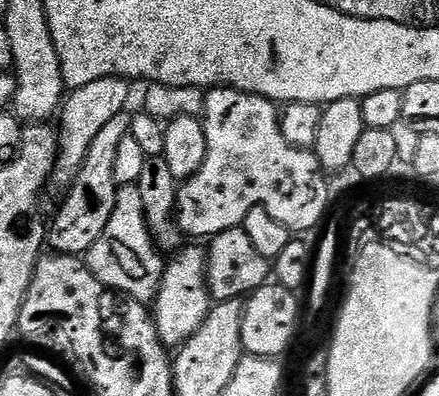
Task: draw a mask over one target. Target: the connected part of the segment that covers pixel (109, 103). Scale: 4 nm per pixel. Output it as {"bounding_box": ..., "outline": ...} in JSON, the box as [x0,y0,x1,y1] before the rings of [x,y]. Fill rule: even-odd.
{"bounding_box":[50,77,129,190],"outline":[[[118,77],[98,78],[98,82],[90,82],[86,86],[75,89],[65,99],[58,121],[58,149],[56,165],[50,173],[51,183],[57,184],[61,190],[67,189],[78,174],[82,162],[86,162],[86,154],[90,150],[90,142],[102,131],[102,126],[114,118],[114,114],[125,111],[128,105],[129,81]]]}

